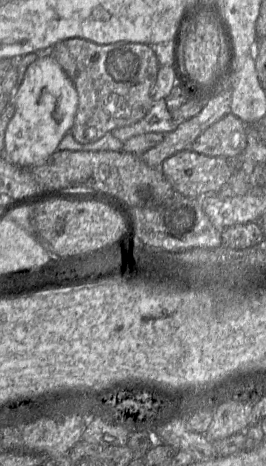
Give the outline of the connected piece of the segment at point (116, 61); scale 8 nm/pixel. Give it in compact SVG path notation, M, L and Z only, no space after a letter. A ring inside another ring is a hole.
M70 38L60 41L48 51L36 54L55 59L73 83L78 94L78 107L69 133L81 144L95 142L115 129L137 123L145 117L153 105L151 90L155 85L160 66L149 45L130 42L98 45L85 39Z

